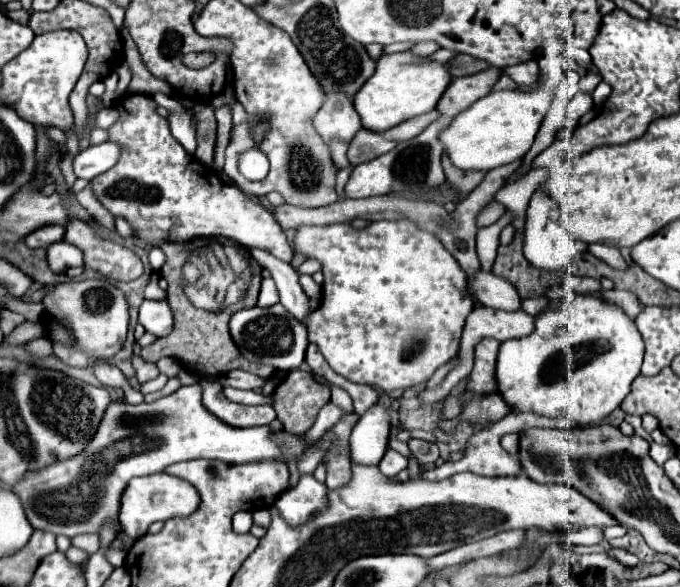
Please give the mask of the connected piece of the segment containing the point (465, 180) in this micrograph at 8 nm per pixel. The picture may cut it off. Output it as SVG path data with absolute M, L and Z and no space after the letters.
M446 154L442 156L442 166L446 172L446 180L454 186L454 190L460 194L460 198L468 196L484 180L484 172L464 172L464 170L454 168Z

